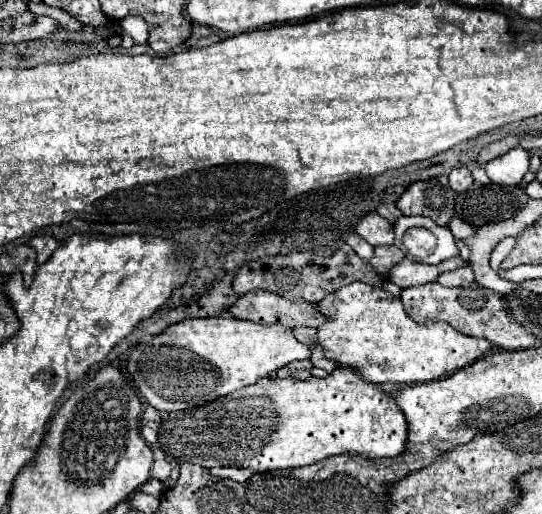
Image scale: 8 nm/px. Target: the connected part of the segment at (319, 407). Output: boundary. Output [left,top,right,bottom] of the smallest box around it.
[157,367,407,471]

